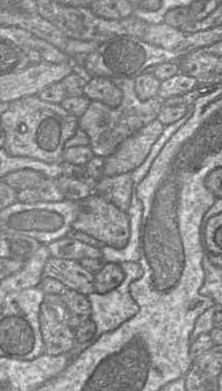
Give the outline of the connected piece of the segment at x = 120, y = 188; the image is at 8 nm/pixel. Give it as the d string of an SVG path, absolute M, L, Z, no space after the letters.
M131 173L103 177L94 184L94 193L114 204L123 212L130 207L133 181Z

